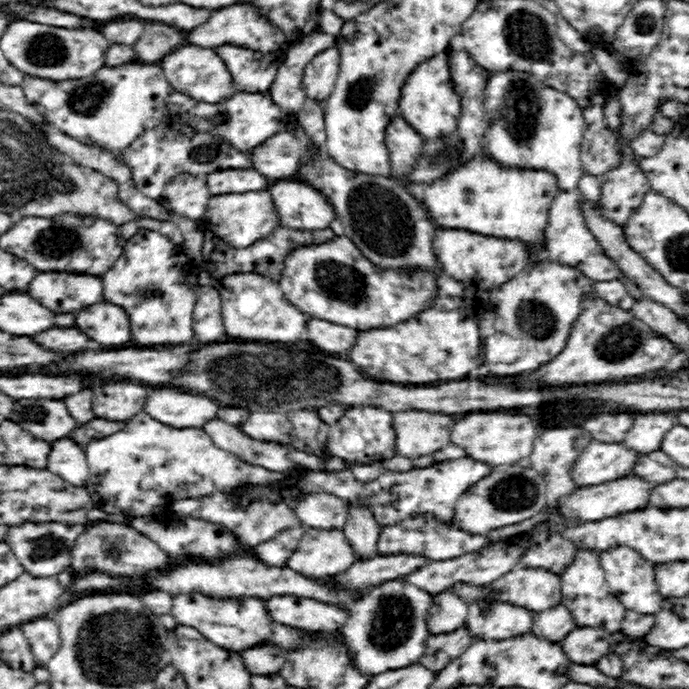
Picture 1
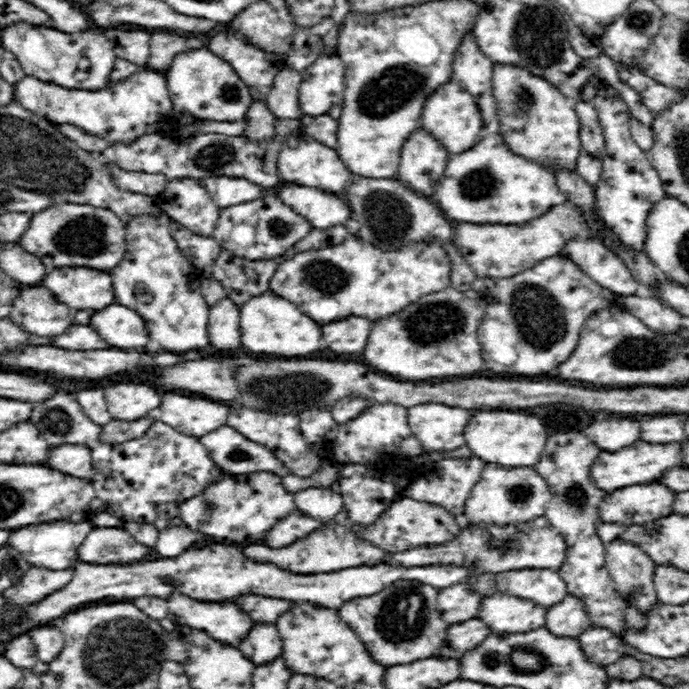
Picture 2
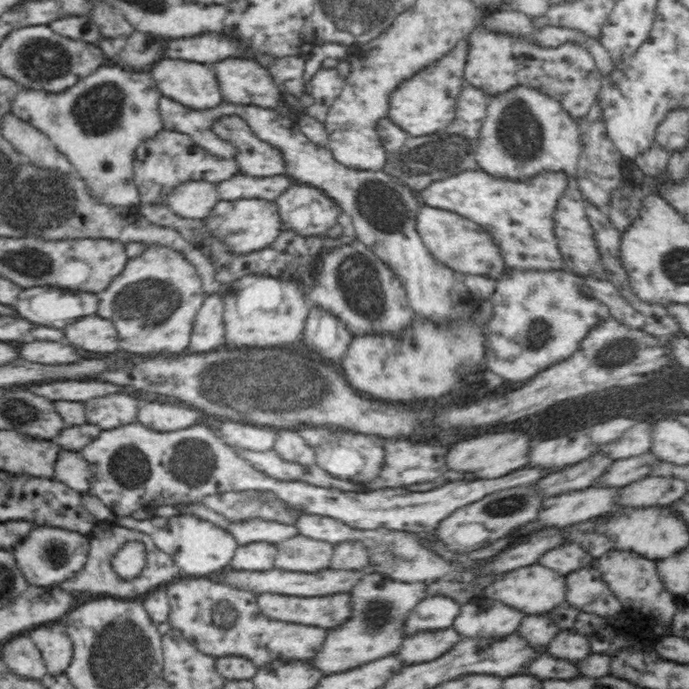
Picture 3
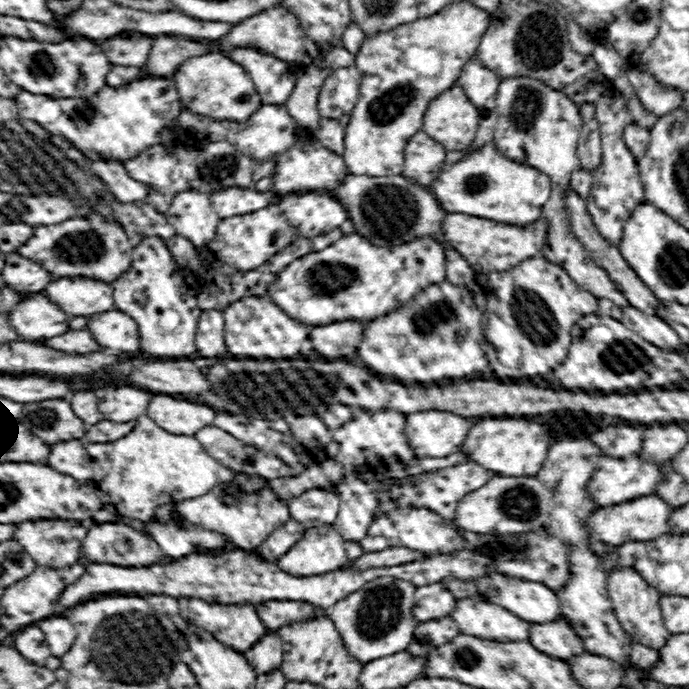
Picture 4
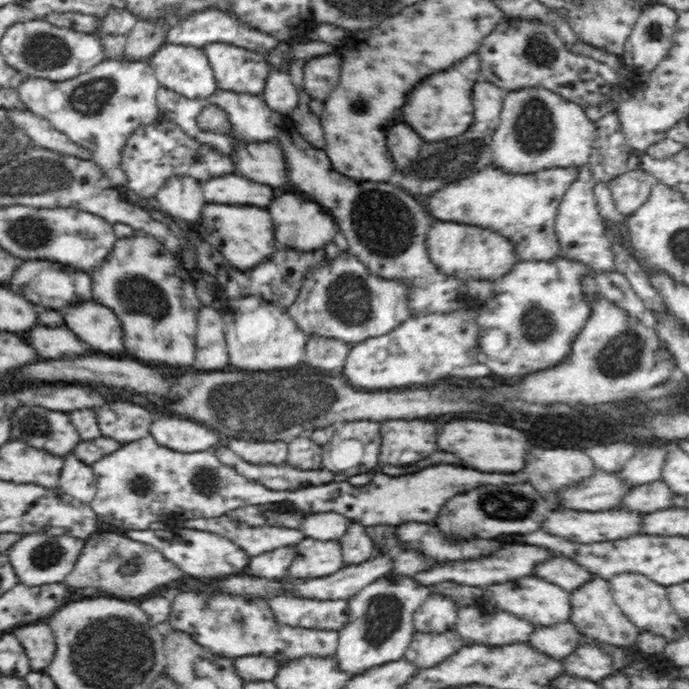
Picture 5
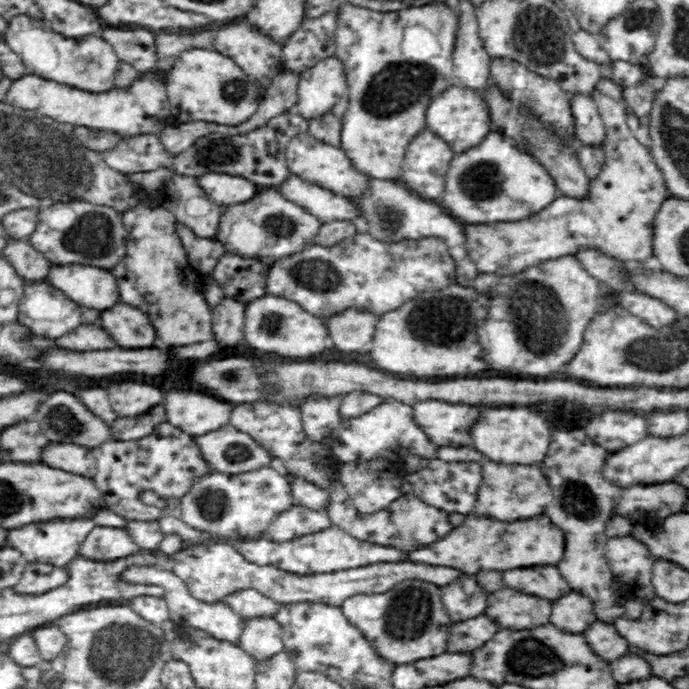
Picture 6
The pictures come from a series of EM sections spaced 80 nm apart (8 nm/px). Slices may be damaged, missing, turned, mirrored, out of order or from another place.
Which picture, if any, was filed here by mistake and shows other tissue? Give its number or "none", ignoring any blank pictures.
none

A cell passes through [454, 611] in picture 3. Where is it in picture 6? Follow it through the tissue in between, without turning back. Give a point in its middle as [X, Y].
[465, 599]

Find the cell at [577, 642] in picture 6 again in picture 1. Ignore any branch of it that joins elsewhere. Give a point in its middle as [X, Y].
[525, 661]

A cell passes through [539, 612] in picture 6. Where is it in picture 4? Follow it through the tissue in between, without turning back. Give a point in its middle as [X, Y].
[480, 618]

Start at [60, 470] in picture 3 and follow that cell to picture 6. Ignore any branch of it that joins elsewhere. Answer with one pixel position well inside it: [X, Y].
[67, 457]

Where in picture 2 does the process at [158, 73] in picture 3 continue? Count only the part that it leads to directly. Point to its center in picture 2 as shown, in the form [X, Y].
[202, 84]

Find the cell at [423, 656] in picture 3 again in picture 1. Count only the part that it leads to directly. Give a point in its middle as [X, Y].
[442, 649]

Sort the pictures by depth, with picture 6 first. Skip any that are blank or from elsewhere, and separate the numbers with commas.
6, 2, 4, 1, 5, 3

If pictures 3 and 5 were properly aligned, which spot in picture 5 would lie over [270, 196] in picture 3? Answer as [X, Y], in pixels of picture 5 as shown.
[258, 207]

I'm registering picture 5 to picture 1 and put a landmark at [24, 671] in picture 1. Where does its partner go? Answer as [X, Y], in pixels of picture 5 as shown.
[19, 676]

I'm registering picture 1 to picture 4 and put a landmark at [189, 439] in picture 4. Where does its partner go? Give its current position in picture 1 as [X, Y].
[194, 433]

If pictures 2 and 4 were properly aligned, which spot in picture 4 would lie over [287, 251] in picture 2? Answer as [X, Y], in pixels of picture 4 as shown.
[281, 257]

